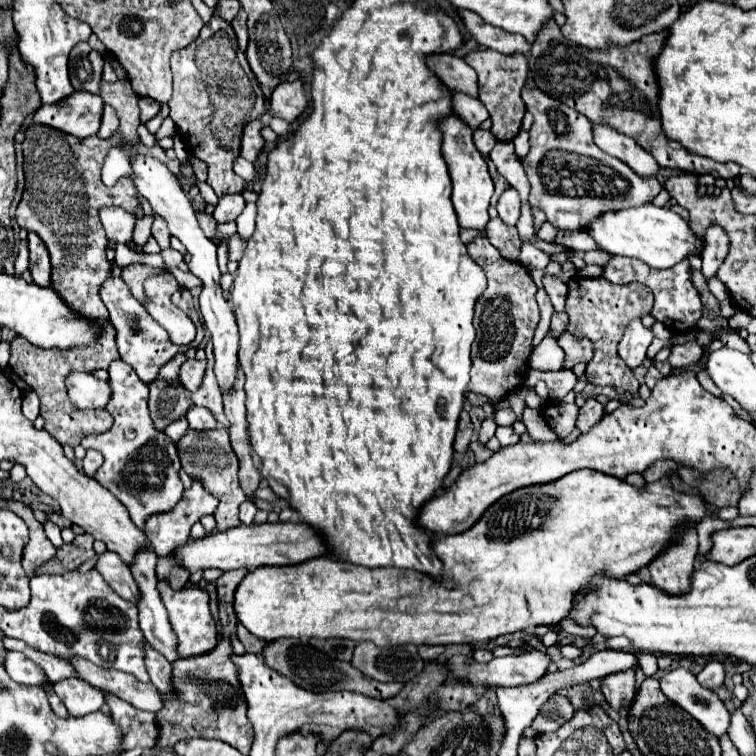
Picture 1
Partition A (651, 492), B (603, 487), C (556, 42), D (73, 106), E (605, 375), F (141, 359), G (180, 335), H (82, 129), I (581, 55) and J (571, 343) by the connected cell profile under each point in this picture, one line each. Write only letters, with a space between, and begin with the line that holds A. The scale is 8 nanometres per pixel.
A B
C I
D H
E
F
G
J

